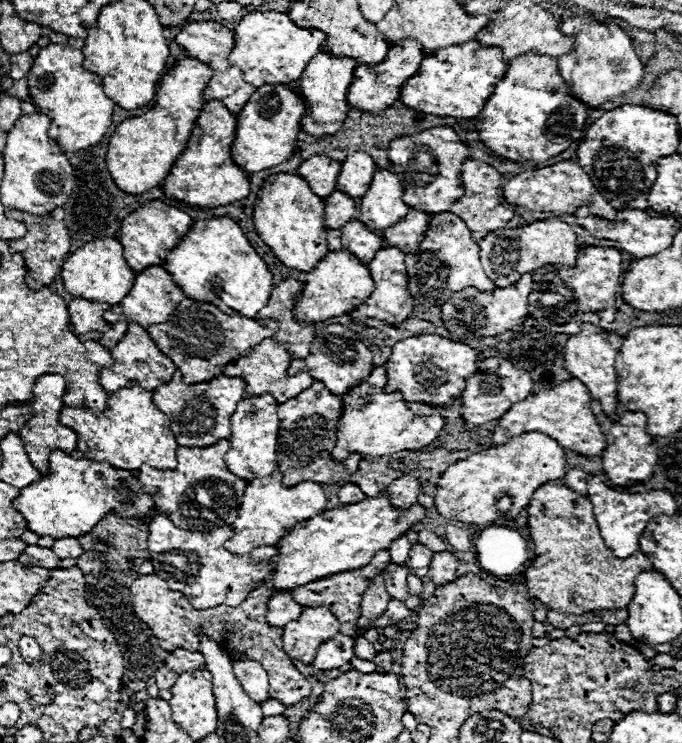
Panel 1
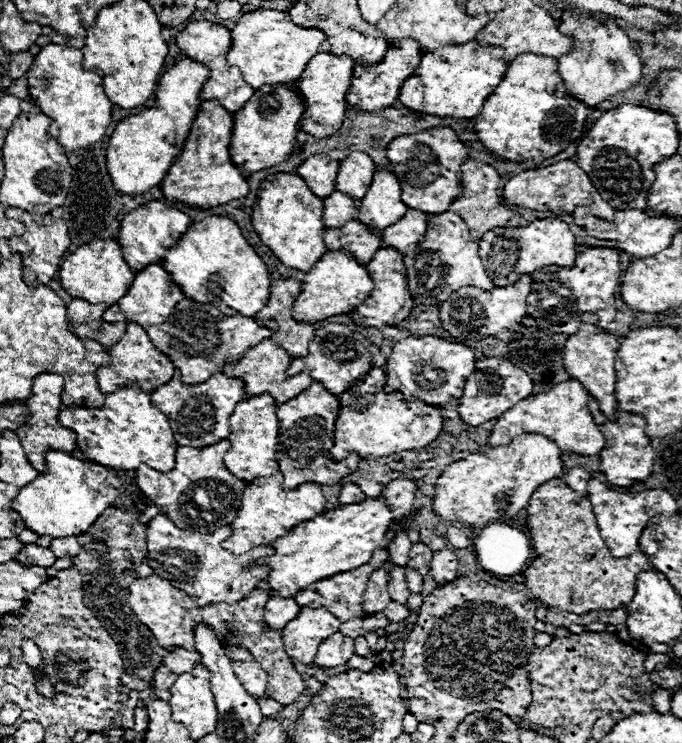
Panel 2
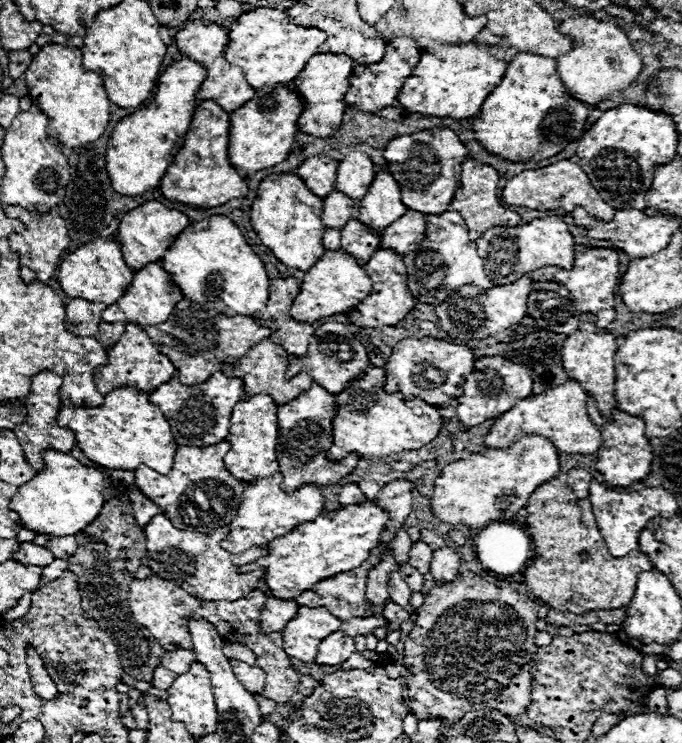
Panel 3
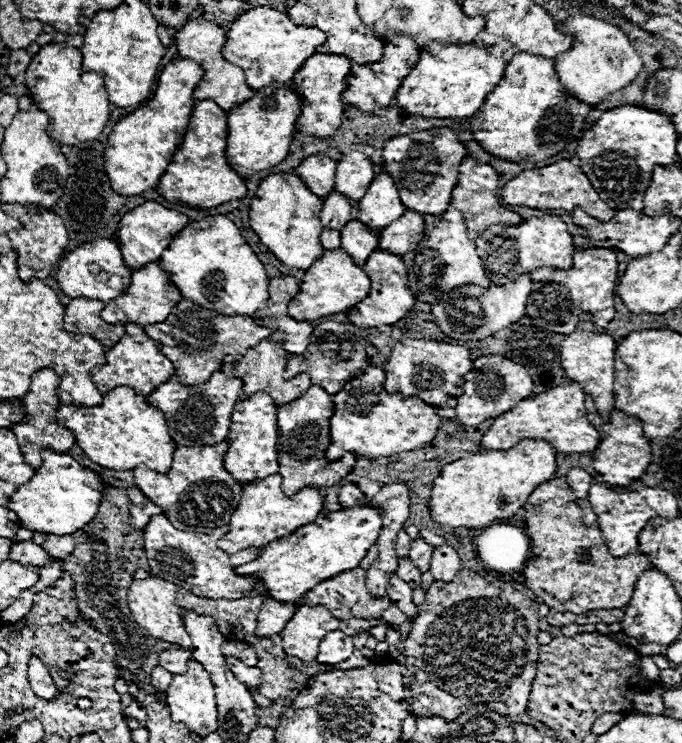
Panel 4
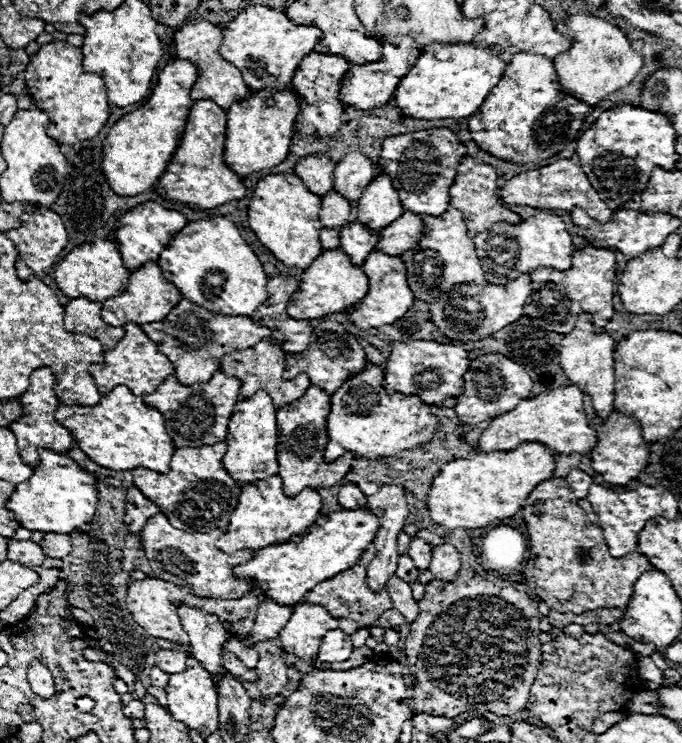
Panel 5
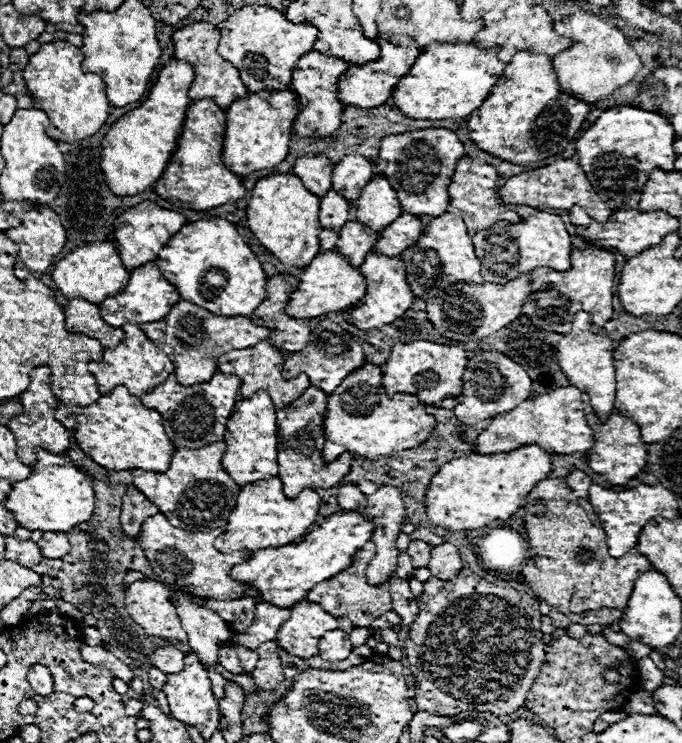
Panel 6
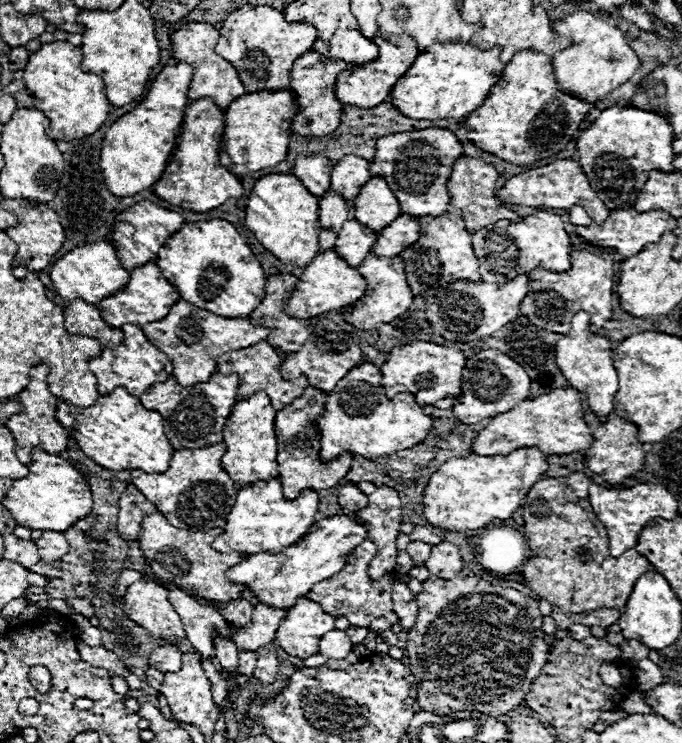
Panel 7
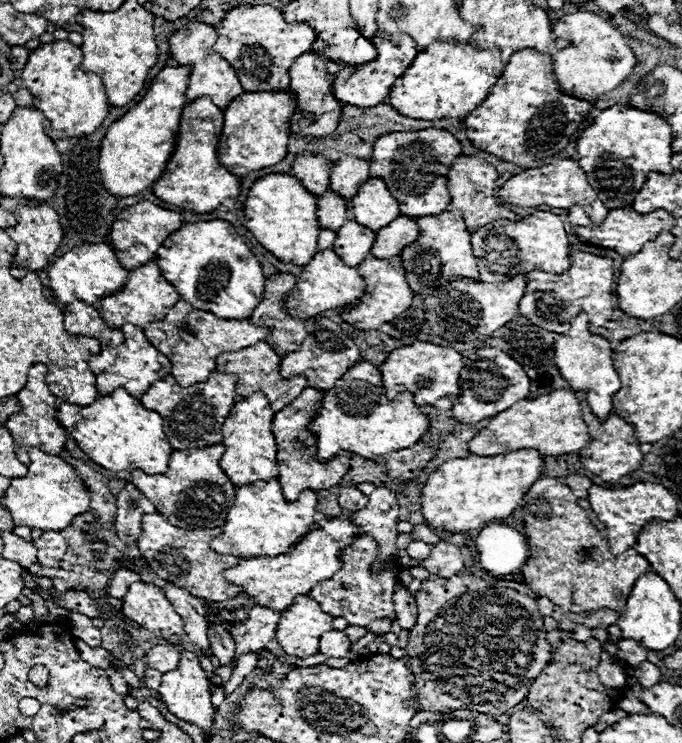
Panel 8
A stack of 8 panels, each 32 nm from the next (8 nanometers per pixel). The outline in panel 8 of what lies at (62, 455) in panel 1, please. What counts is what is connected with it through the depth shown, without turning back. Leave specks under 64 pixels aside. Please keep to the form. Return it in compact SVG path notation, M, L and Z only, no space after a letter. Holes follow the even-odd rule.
M30 448L28 474L22 478L12 478L2 504L12 514L16 526L40 528L40 530L64 530L76 514L82 514L90 506L90 496L80 478L76 478L74 468L58 456L40 452L40 448Z

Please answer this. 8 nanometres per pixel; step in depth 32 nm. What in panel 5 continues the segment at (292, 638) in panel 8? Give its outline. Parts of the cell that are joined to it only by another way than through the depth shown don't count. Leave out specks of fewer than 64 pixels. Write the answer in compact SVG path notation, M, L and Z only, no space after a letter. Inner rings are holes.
M298 602L292 608L290 620L278 632L284 652L302 660L312 660L318 654L322 636L338 628L338 618L330 616L320 604Z

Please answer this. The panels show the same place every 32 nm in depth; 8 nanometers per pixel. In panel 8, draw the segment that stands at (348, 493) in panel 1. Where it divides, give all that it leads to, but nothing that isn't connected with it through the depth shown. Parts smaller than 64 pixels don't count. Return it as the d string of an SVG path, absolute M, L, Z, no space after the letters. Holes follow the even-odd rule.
M340 488L340 496L338 496L338 502L342 506L342 510L346 512L356 512L356 510L362 510L366 504L368 504L368 496L364 496L358 488Z

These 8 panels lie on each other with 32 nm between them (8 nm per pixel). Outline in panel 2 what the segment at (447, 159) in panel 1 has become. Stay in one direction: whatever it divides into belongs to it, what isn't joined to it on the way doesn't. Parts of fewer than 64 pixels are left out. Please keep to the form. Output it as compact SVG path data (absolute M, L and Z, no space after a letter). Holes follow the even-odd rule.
M432 128L392 140L386 150L402 188L402 202L424 214L448 212L452 200L460 194L460 164L468 160L468 148L452 128Z

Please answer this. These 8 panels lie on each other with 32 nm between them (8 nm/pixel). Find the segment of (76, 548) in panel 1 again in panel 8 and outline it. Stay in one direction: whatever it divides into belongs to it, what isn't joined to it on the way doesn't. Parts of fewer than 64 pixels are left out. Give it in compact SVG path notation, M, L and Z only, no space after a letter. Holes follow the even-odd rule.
M48 530L48 532L42 532L40 538L36 538L32 542L36 546L36 556L38 556L38 564L40 566L46 566L46 568L54 568L62 556L66 554L66 540L60 532L54 532L54 530Z

